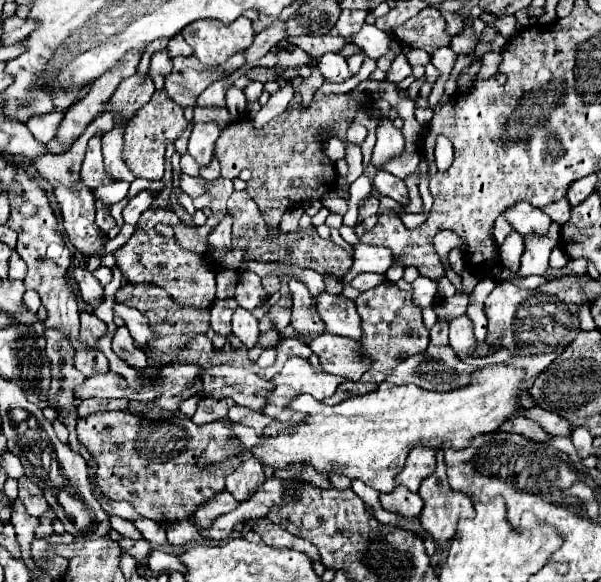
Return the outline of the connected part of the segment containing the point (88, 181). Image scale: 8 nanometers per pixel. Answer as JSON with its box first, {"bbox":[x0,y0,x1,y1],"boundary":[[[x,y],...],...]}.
{"bbox":[81,134,113,188],"boundary":[[[95,134],[95,136],[89,140],[87,154],[85,154],[85,160],[83,160],[83,166],[81,166],[81,178],[83,178],[83,182],[85,182],[87,188],[97,188],[99,184],[105,184],[105,182],[111,182],[111,180],[113,180],[113,178],[105,172],[105,168],[103,168],[101,134]]]}

